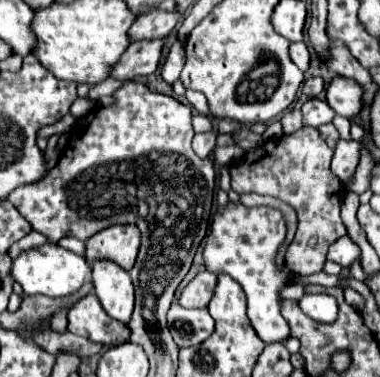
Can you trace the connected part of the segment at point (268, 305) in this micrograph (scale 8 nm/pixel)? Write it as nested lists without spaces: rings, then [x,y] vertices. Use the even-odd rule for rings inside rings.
[[[242,203],[218,209],[210,233],[204,247],[204,263],[206,269],[212,273],[228,273],[236,279],[248,299],[248,319],[258,333],[258,337],[270,343],[284,343],[290,337],[290,329],[286,319],[280,315],[280,297],[278,291],[290,283],[292,275],[288,269],[278,271],[274,265],[274,255],[284,241],[286,235],[286,221],[278,209],[272,207],[244,207]],[[270,283],[270,289],[268,289]],[[274,287],[274,289],[272,289]]]

